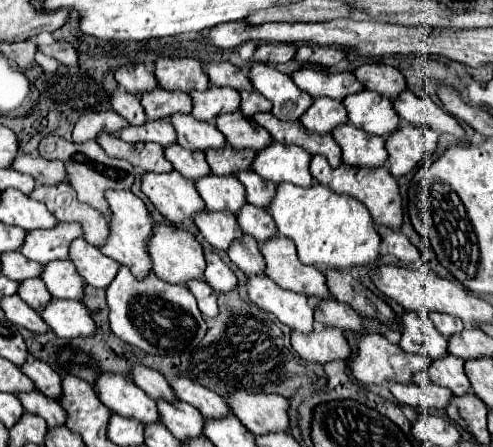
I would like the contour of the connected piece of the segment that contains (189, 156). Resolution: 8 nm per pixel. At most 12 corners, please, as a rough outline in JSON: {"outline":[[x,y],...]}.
{"outline":[[180,145],[166,149],[166,159],[182,177],[196,181],[210,173],[204,153]]}

